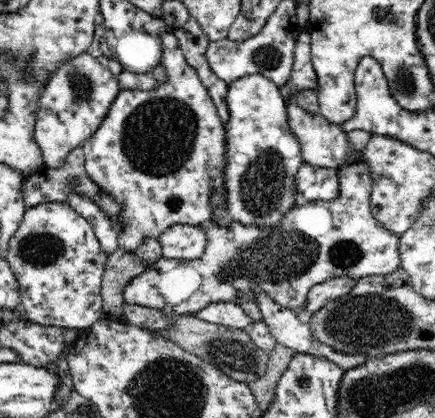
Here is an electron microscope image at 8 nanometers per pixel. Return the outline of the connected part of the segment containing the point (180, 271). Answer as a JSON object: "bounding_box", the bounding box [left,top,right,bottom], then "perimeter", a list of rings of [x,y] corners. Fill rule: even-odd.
{"bounding_box":[123,161,401,317],"perimeter":[[[355,161],[351,165],[341,167],[337,170],[339,177],[339,194],[337,198],[332,201],[322,200],[316,202],[298,202],[294,207],[285,212],[285,216],[281,218],[279,226],[273,228],[257,228],[256,226],[243,226],[240,222],[232,220],[225,226],[219,226],[216,222],[206,221],[203,224],[205,229],[205,237],[207,237],[207,244],[201,258],[193,260],[170,259],[161,257],[157,262],[151,263],[146,269],[137,276],[131,279],[131,282],[123,289],[123,298],[126,304],[137,304],[147,308],[153,308],[168,314],[169,317],[179,317],[181,314],[194,314],[198,310],[203,310],[205,306],[210,305],[212,302],[235,302],[239,296],[244,296],[251,302],[256,303],[256,296],[259,293],[267,293],[275,303],[288,309],[298,310],[305,304],[307,293],[312,286],[321,284],[331,278],[339,278],[339,276],[348,276],[349,278],[363,278],[366,276],[381,276],[383,274],[391,274],[397,268],[401,267],[400,252],[399,252],[399,237],[391,231],[379,226],[373,213],[371,212],[370,198],[371,198],[371,171],[367,163]]]}

